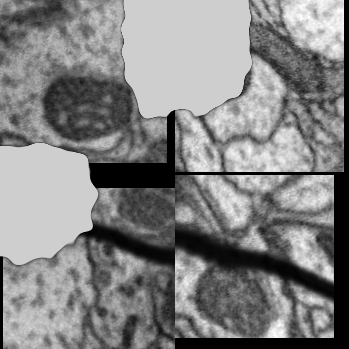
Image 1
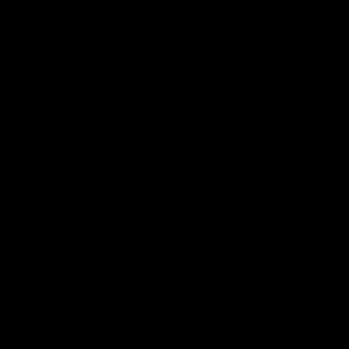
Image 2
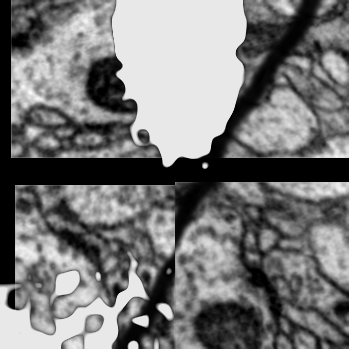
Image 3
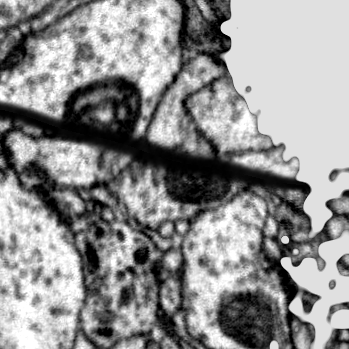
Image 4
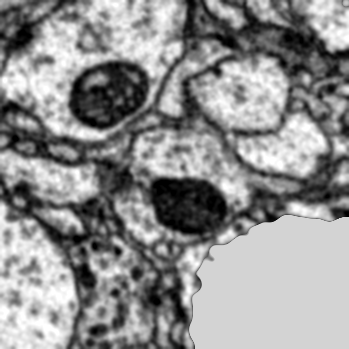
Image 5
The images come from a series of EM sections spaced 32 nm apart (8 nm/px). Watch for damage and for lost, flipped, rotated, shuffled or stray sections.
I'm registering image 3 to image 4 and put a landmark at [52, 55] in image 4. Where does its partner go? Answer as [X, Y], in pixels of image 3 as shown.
[73, 31]

